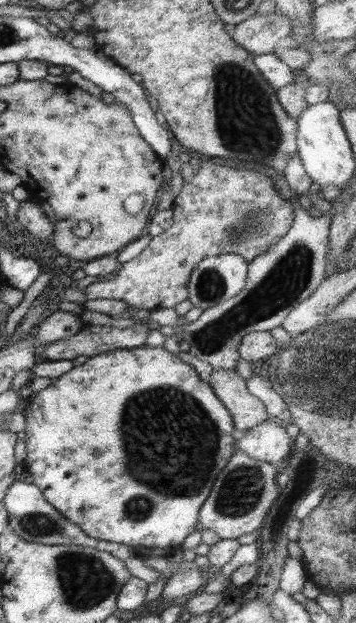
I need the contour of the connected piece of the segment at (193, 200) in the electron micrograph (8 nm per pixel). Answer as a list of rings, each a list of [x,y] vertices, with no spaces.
[[[208,160],[198,161],[197,166],[193,168],[192,178],[182,184],[178,196],[173,199],[171,205],[173,222],[170,227],[152,236],[148,245],[142,247],[135,258],[121,264],[113,277],[103,281],[96,280],[84,287],[81,292],[86,299],[118,299],[134,309],[173,308],[176,303],[187,298],[188,279],[200,260],[222,254],[236,254],[246,263],[250,263],[254,257],[266,253],[266,249],[276,245],[278,239],[286,235],[294,217],[292,204],[282,199],[270,178],[243,167],[235,169]]]

